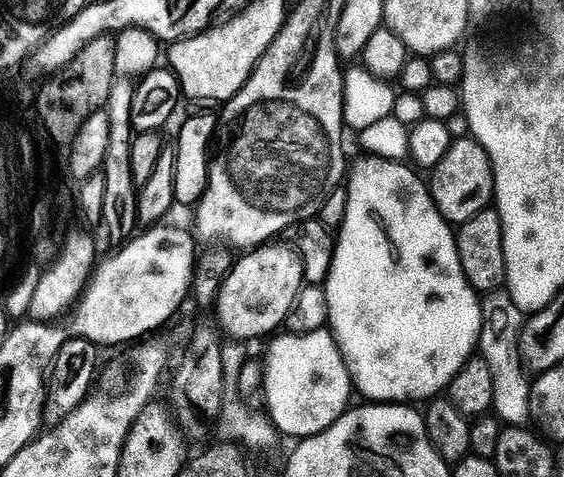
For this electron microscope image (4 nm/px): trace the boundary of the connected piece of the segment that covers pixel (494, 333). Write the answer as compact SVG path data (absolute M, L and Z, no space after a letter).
M506 289L497 290L482 299L483 327L477 347L481 358L487 362L493 379L494 413L500 423L511 428L523 428L531 418L531 382L523 379L525 366L519 352L519 341L523 335L525 315L517 304L513 304L513 296Z

